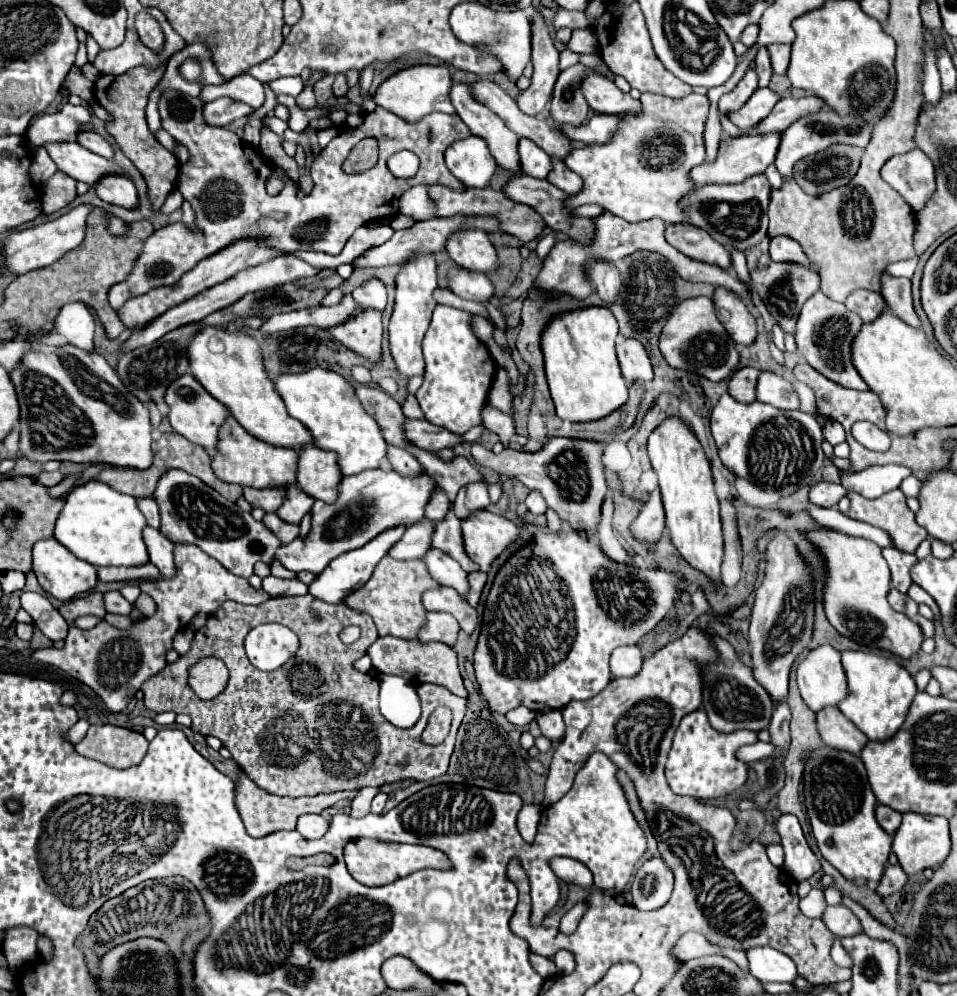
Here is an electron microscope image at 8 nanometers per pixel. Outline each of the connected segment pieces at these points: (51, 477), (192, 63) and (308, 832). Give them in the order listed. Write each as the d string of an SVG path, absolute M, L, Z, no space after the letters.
M55 470L55 472L39 472L39 474L35 474L35 476L33 476L33 480L35 480L37 484L43 484L43 486L51 488L51 486L59 484L59 482L63 480L63 476L61 476L61 472L59 472L59 470Z
M189 58L189 60L181 66L181 72L183 72L183 76L185 76L187 80L197 80L197 78L201 76L201 68L199 68L197 60L193 60L193 58Z
M305 814L297 822L297 832L305 838L321 838L329 830L329 822L319 814Z

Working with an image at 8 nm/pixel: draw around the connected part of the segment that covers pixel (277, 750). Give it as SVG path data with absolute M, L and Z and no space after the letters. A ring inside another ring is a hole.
M311 594L269 598L259 606L243 606L229 600L195 632L191 650L185 656L167 664L141 686L143 702L153 712L171 710L175 714L189 714L193 732L219 738L239 768L259 788L277 796L317 796L337 790L383 786L399 780L433 780L443 776L455 748L455 734L465 716L467 700L451 694L445 686L421 684L421 720L409 730L389 724L377 706L379 680L357 672L353 666L353 662L367 653L377 636L375 622L369 614L351 610L345 604L321 602ZM265 622L285 624L299 636L297 654L273 672L253 668L244 648L247 632ZM351 624L361 628L361 638L345 646L339 640L339 632ZM205 656L221 658L231 674L225 692L213 700L201 700L187 682L189 668L195 660ZM445 706L453 710L453 716ZM309 740L317 742L315 748L307 748Z

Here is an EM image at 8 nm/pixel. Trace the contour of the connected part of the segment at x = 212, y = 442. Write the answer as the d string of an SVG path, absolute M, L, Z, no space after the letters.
M183 374L181 378L177 378L169 384L169 390L165 392L165 404L169 406L167 418L169 418L169 422L177 434L185 436L189 442L199 444L207 450L215 450L217 432L219 432L221 424L225 422L225 418L229 416L229 412L191 374Z

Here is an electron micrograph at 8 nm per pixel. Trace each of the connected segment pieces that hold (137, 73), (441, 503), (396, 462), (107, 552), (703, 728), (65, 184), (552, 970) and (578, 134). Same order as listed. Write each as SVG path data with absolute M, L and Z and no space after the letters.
M139 66L139 68L129 70L123 76L101 76L95 82L95 100L115 116L115 120L107 124L107 132L115 138L115 142L119 144L123 154L143 174L143 178L149 186L149 198L151 198L155 210L159 210L163 206L165 198L175 190L175 180L179 174L177 158L155 140L153 132L149 130L149 126L145 122L145 106L147 106L149 94L157 86L161 76L163 76L161 70L147 70L147 68Z
M437 488L437 490L433 492L427 508L425 508L425 516L427 516L429 520L433 520L433 522L439 522L439 520L445 518L445 514L449 512L449 506L451 506L451 502L449 502L447 494L445 494L441 488Z
M387 446L387 460L393 466L393 470L403 476L417 476L423 472L423 468L415 460L415 456L397 446Z
M89 480L71 490L55 524L55 538L77 558L101 566L143 566L149 562L149 552L141 530L147 526L145 516L137 508L133 496L113 490L109 484Z
M703 710L687 714L675 732L673 746L669 750L665 766L665 776L671 790L679 796L693 796L699 800L725 798L727 794L745 786L747 782L747 764L735 758L735 750L743 744L755 744L755 742L757 734L751 730L737 730L731 734L721 734L713 730Z
M55 172L45 184L43 184L43 212L51 214L67 206L75 200L75 182L63 172Z
M531 954L531 966L533 966L543 978L547 978L547 976L551 976L551 974L557 974L557 966L555 966L555 962L549 960L549 958L537 956L537 954Z
M595 114L591 120L587 120L581 126L563 126L561 132L569 136L571 140L579 140L583 144L593 144L593 142L607 142L617 124L621 122L619 116L609 116L609 114Z

